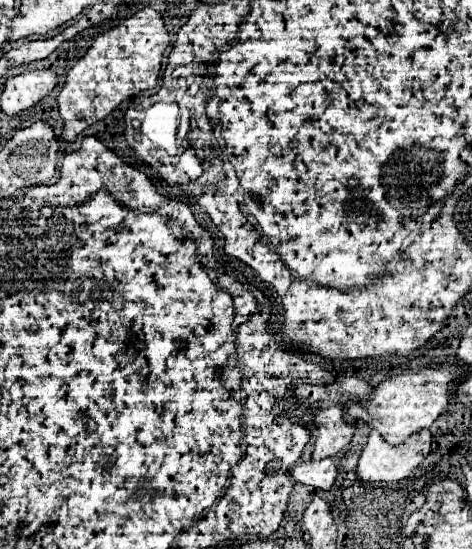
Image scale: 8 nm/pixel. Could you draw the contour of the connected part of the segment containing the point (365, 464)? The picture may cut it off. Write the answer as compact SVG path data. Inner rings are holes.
M371 430L369 442L357 464L357 478L363 482L403 480L423 462L429 452L431 438L407 438L403 444L391 446L377 434L377 430Z

